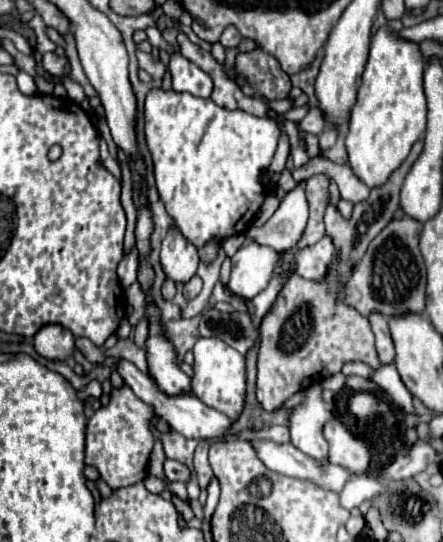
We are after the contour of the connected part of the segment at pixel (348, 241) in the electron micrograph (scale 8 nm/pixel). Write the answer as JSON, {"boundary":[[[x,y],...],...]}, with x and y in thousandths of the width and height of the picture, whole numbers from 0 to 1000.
{"boundary":[[[939,260],[916,297],[876,327],[876,334],[844,345],[826,371],[799,378],[790,404],[777,404],[749,378],[740,378],[731,400],[736,434],[749,441],[758,463],[736,511],[727,518],[695,518],[659,507],[587,596],[591,625],[582,644],[578,732],[600,758],[623,758],[664,725],[763,688],[786,666],[817,666],[840,681],[862,677],[849,655],[835,596],[799,566],[777,559],[777,530],[835,445],[862,426],[862,419],[871,419],[871,411],[880,411],[880,404],[889,404],[889,393],[903,386],[907,334],[953,282],[953,271],[957,264]]]}

